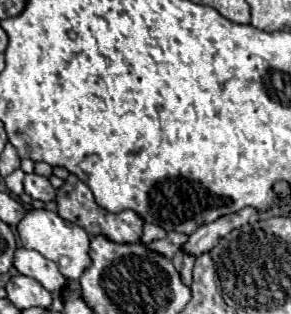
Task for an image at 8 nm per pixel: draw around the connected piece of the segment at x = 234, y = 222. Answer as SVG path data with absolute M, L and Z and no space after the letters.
M245 208L245 210L241 210L241 212L223 216L223 218L215 220L215 222L211 222L211 224L201 226L199 230L195 230L195 234L189 236L189 240L187 240L179 250L183 250L185 254L195 254L195 256L201 256L201 254L211 252L211 250L217 246L217 242L219 242L225 234L229 234L231 230L235 230L235 228L239 228L239 226L245 226L247 220L249 220L249 216L251 216L253 212L255 212L255 210Z

